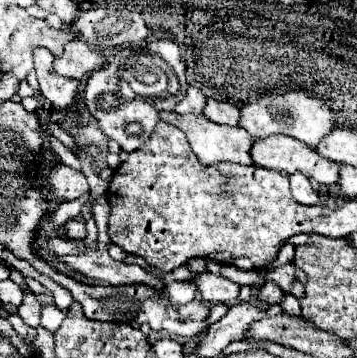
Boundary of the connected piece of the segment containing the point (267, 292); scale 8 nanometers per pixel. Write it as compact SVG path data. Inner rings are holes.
M267 282L259 288L257 292L257 302L267 308L267 306L275 306L275 304L281 304L285 292L281 290L281 286L277 282Z

